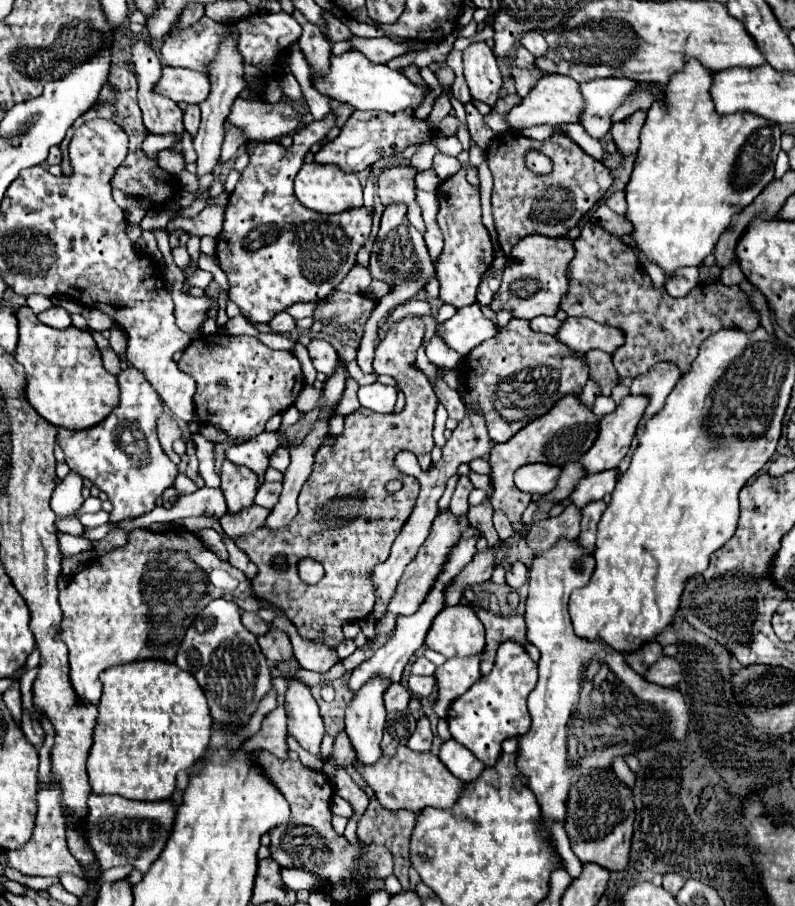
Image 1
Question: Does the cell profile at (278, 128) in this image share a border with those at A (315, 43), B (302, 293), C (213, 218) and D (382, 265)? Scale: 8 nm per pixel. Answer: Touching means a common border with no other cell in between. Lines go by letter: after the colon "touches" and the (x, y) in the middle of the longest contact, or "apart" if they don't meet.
A: apart
B: touches (265, 140)
C: apart
D: apart

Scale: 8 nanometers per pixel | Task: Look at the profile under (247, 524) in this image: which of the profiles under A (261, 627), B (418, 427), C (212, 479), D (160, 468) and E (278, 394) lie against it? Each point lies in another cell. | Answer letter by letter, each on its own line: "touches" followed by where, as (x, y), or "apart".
A: apart
B: touches (249, 533)
C: apart
D: apart
E: apart

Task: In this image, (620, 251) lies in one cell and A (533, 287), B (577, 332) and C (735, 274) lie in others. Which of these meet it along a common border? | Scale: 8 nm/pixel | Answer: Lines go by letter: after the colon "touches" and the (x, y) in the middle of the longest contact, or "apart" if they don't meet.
A: touches (567, 274)
B: touches (605, 324)
C: touches (726, 284)

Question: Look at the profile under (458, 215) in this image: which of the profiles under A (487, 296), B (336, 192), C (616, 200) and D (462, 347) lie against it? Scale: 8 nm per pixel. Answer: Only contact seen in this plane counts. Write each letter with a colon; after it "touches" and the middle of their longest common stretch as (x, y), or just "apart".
A: touches (480, 282)
B: apart
C: apart
D: touches (467, 305)

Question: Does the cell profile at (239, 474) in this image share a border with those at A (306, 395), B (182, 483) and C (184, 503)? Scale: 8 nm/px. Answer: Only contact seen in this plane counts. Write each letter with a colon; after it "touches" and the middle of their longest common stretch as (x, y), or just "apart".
A: apart
B: apart
C: touches (224, 498)

